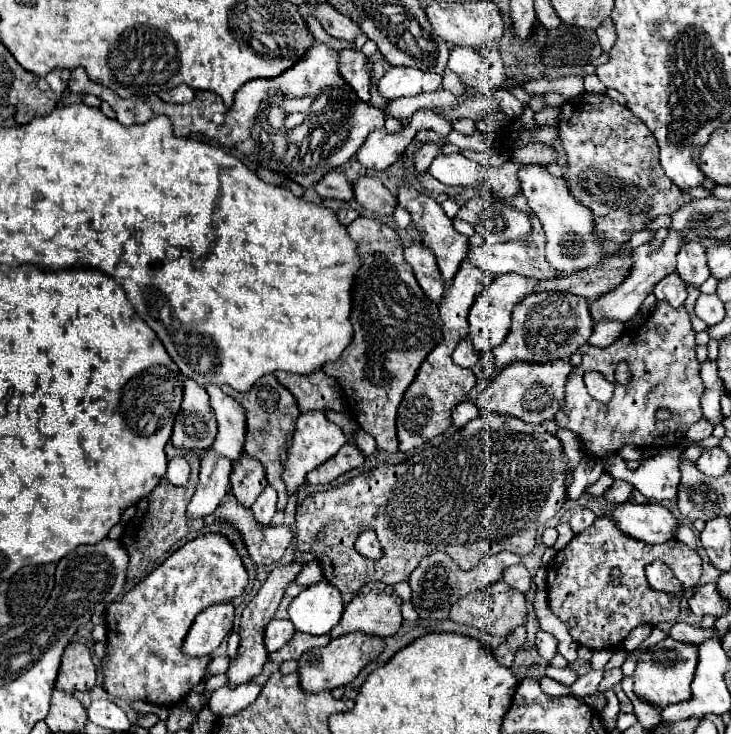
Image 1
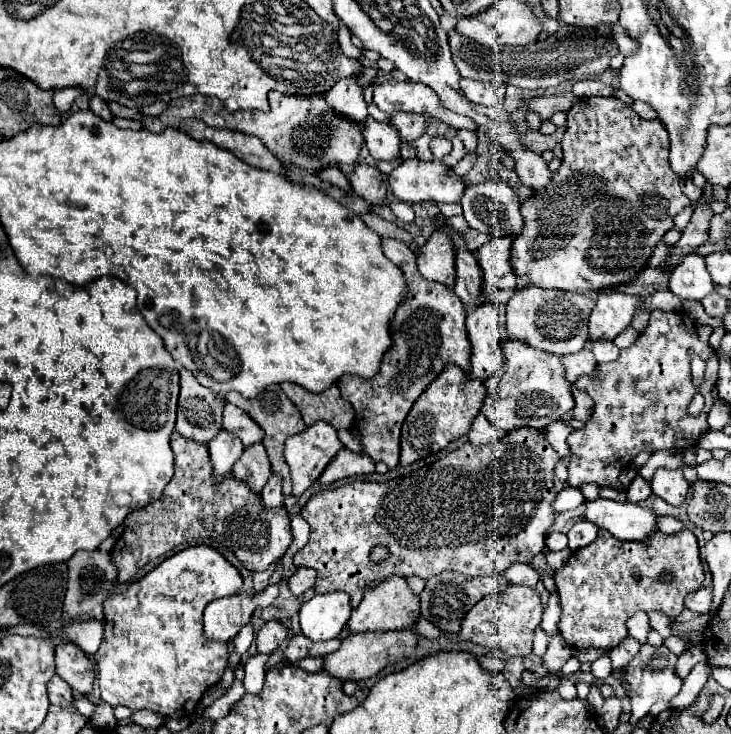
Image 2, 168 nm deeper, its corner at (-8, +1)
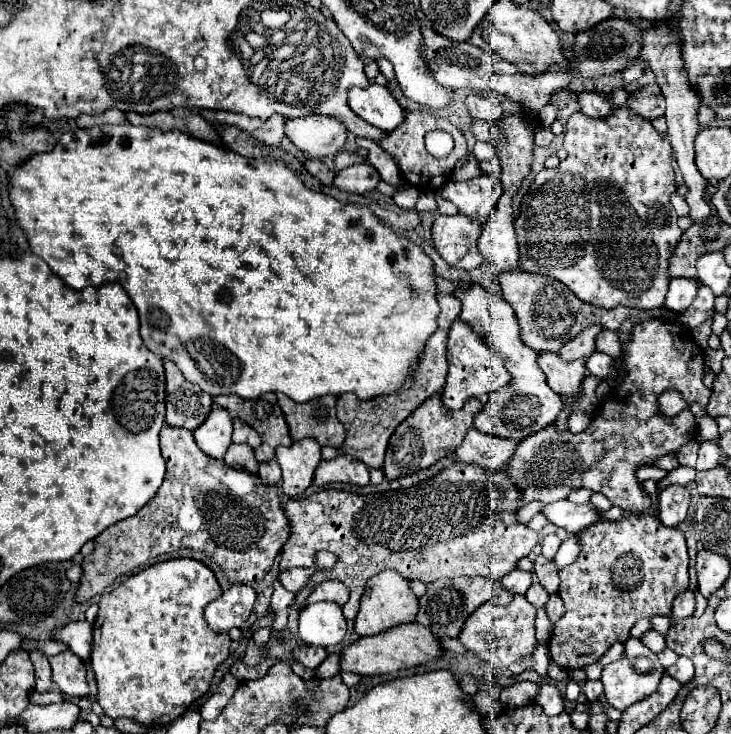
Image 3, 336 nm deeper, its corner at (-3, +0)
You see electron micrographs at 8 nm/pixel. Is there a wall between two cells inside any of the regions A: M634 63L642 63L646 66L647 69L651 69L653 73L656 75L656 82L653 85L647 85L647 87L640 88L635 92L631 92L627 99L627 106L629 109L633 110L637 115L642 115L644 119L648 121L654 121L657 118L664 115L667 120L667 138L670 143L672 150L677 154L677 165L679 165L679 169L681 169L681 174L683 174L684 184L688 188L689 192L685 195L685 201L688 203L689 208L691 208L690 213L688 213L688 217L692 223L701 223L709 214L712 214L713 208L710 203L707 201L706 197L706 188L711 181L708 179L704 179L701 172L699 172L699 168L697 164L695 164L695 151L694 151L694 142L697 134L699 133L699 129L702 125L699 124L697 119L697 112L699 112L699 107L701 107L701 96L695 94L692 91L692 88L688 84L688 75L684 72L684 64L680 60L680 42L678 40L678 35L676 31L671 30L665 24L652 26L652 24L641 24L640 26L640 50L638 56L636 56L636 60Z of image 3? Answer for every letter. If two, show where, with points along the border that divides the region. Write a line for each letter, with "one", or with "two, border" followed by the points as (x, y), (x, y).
A: two, border (657, 82), (665, 101), (664, 114)

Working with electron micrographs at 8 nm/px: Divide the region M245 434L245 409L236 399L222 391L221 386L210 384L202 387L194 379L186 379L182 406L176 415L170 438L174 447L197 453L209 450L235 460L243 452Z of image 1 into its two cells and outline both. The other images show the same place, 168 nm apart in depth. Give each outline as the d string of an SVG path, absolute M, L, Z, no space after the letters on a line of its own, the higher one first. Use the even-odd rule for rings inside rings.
M187 378L170 442L177 449L202 453L209 450L216 435L217 421L208 392L194 379Z
M210 384L205 389L217 421L217 435L209 451L231 460L239 459L245 443L245 409L221 386Z

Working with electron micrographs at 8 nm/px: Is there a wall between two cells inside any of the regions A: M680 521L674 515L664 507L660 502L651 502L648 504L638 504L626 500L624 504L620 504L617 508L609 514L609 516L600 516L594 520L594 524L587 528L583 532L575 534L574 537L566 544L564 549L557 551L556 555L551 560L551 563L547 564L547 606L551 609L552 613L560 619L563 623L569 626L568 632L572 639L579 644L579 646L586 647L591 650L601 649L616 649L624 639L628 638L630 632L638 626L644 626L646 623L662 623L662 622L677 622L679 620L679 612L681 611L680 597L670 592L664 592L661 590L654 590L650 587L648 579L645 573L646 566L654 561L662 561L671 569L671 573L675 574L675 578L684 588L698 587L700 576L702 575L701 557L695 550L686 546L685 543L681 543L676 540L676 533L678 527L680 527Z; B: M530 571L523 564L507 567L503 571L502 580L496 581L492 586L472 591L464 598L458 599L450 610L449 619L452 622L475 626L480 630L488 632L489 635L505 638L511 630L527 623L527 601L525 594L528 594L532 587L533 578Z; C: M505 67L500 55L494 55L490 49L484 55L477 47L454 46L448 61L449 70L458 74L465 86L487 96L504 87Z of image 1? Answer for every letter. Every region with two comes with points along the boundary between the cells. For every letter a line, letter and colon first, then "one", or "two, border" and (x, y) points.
A: two, border (609, 516), (624, 533), (633, 538), (649, 543), (675, 539)
B: two, border (502, 580), (513, 587), (524, 594)
C: one

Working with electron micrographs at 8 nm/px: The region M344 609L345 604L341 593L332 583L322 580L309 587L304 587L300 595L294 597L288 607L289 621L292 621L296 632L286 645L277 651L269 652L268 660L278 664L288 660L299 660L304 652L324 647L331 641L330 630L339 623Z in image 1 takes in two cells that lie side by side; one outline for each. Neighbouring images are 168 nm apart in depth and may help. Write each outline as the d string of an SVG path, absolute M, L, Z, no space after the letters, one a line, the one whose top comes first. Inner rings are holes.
M326 580L304 587L288 607L296 632L327 635L339 623L345 609L341 593Z
M295 632L292 639L277 651L269 652L268 660L281 664L288 660L301 659L304 652L324 647L331 641L329 634L327 635L309 635L301 632Z

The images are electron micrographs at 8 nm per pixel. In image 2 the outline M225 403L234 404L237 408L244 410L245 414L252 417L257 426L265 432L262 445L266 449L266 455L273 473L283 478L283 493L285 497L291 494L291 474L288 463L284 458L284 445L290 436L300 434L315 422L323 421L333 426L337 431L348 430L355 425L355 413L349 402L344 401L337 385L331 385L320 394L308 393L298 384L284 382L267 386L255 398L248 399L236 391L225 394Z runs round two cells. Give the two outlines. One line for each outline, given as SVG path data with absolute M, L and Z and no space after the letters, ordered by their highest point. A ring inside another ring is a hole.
M284 382L281 390L300 411L306 427L323 421L337 431L348 430L355 425L355 413L349 402L344 401L337 385L331 385L320 394L308 393L298 384Z
M279 384L267 386L267 389L252 399L244 398L244 396L241 396L241 394L236 391L228 392L228 394L225 394L224 399L225 403L234 404L237 408L244 410L244 413L251 416L257 426L260 426L263 432L265 432L261 444L264 446L264 449L266 449L266 455L273 473L279 474L280 477L283 478L283 493L285 497L290 496L291 474L283 452L286 440L290 438L290 436L300 434L300 432L303 432L303 430L307 428L304 420L302 420L300 411L296 409L293 402L284 394Z

